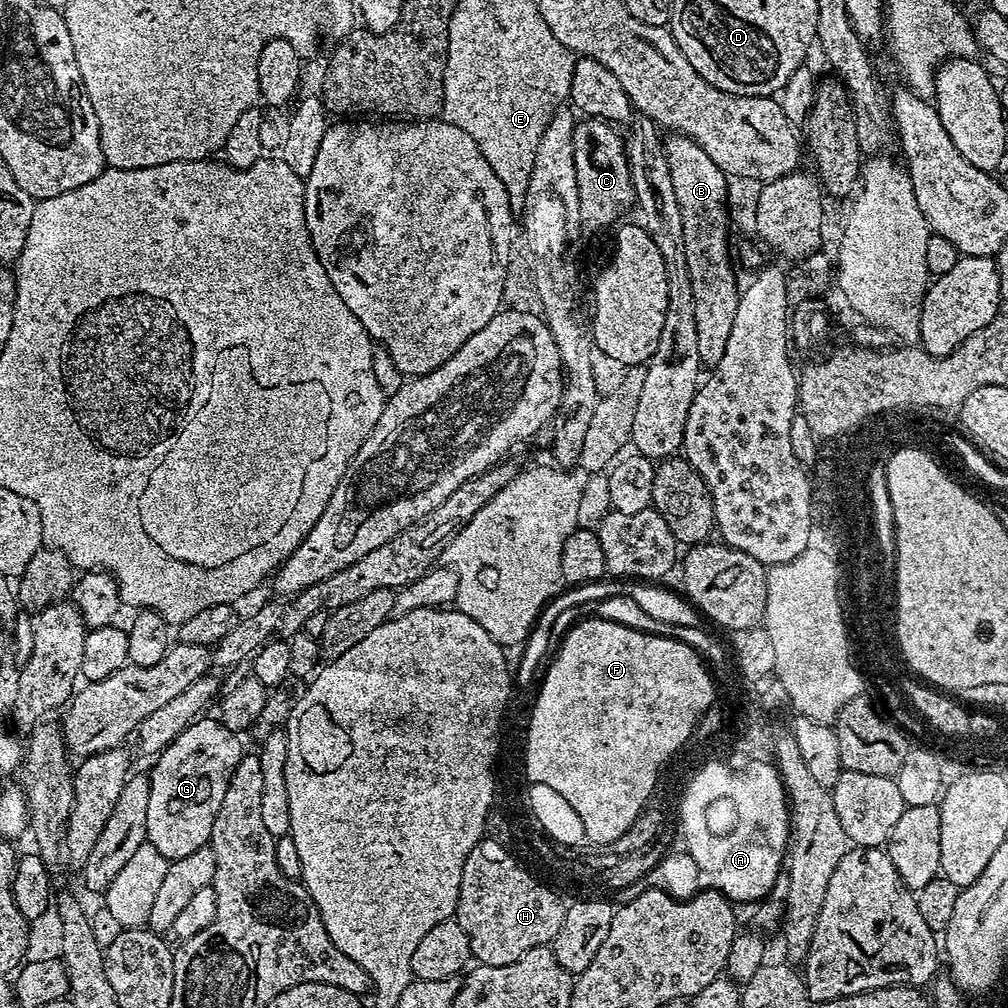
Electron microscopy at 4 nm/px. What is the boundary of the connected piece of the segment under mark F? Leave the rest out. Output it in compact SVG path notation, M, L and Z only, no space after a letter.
M590 618L590 620L582 621L581 624L574 625L565 634L564 641L559 641L539 681L540 693L537 694L536 705L532 708L532 721L528 724L528 741L524 744L523 775L533 772L536 780L548 780L553 787L564 785L564 791L570 792L578 802L578 806L583 809L584 825L591 830L597 842L608 842L612 836L616 839L621 838L643 811L640 800L644 800L644 796L648 796L648 788L652 788L652 776L656 776L656 767L664 760L664 751L672 748L672 740L680 740L680 734L676 732L682 732L682 710L686 706L704 708L704 670L709 665L705 663L700 668L688 668L688 660L696 660L699 656L699 652L678 639L639 632L637 629L627 628L614 621Z

